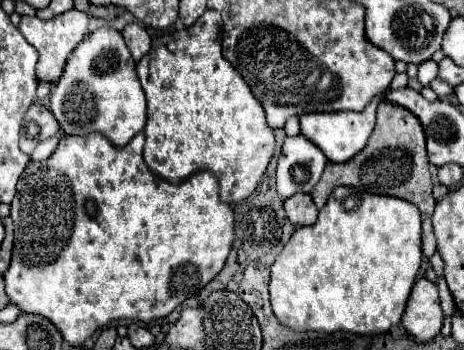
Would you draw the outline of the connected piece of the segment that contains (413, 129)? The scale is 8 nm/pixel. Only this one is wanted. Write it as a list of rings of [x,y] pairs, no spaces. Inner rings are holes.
[[[381,102],[377,108],[377,122],[375,130],[363,150],[359,150],[351,160],[343,164],[329,162],[321,180],[311,192],[311,198],[315,200],[317,208],[323,208],[329,194],[335,186],[355,186],[371,194],[387,194],[395,198],[403,198],[411,204],[415,204],[421,210],[423,220],[423,254],[429,258],[435,252],[435,234],[431,216],[435,210],[435,198],[433,198],[433,184],[431,174],[427,166],[427,152],[425,152],[425,134],[419,124],[419,120],[403,106]]]

